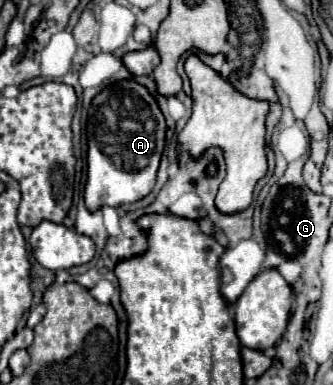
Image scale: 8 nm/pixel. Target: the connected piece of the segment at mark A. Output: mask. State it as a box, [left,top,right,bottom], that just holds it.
[85,79,165,211]

